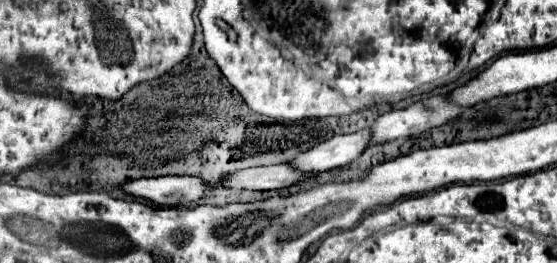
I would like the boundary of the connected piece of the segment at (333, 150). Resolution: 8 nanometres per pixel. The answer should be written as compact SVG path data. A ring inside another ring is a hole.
M359 130L353 134L333 136L331 140L321 142L319 146L307 150L307 154L299 154L291 162L291 166L301 170L313 170L313 172L325 172L331 168L345 166L353 162L357 156L361 156L371 146L371 130Z

